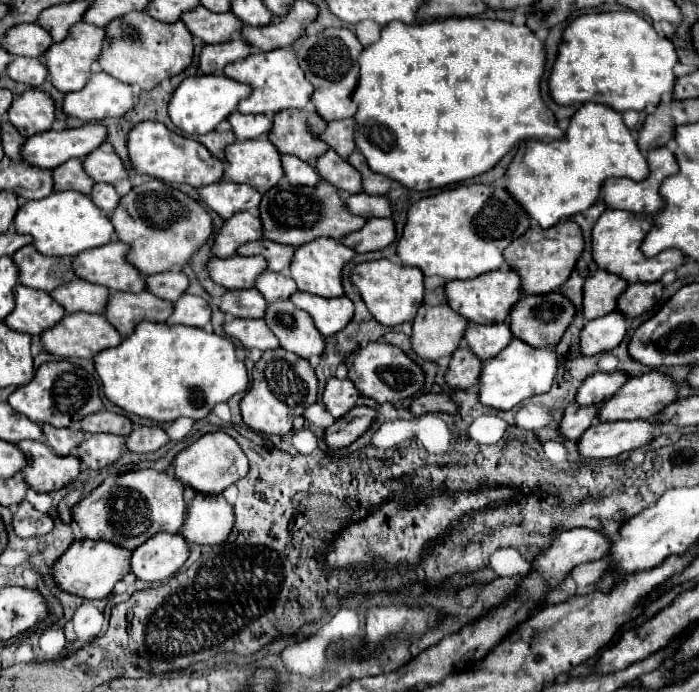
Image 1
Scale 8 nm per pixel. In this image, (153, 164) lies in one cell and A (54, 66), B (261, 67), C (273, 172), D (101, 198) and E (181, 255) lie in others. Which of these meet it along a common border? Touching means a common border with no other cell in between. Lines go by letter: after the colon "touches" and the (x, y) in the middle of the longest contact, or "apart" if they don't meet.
A: apart
B: apart
C: touches (224, 168)
D: apart
E: touches (166, 181)

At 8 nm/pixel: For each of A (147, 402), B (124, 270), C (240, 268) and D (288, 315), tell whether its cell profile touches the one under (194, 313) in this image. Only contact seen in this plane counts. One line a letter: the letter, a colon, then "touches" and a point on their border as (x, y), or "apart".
A: touches (186, 324)
B: apart
C: apart
D: apart

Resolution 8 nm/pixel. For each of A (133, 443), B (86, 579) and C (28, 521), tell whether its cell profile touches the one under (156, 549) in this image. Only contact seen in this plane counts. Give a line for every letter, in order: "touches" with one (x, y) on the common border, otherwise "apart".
A: apart
B: touches (128, 562)
C: apart

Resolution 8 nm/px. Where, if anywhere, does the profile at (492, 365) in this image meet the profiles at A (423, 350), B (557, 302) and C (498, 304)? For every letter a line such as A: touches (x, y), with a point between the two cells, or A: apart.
A: apart
B: touches (531, 345)
C: apart

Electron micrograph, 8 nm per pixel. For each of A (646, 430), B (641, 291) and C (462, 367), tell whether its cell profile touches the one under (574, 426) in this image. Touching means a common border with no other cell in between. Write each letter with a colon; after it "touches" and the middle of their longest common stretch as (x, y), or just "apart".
A: touches (586, 429)
B: apart
C: apart

